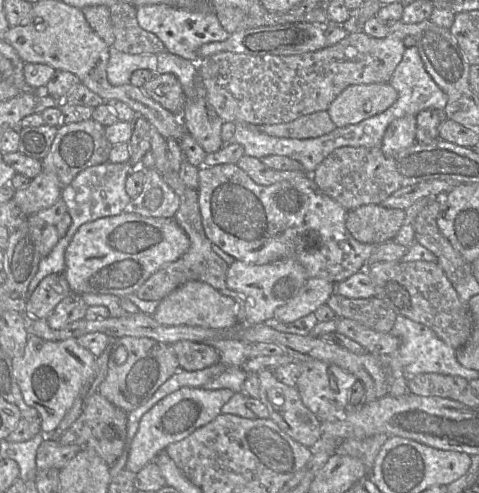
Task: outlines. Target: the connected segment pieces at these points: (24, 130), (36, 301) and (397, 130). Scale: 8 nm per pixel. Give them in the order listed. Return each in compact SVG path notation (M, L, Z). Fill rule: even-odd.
M52 125L21 127L17 131L19 134L18 152L42 160L48 155L57 130L58 128Z
M63 274L48 275L38 283L30 295L24 314L27 318L46 319L70 294L69 285Z
M405 115L394 119L387 127L381 149L386 155L395 155L416 141L416 118Z

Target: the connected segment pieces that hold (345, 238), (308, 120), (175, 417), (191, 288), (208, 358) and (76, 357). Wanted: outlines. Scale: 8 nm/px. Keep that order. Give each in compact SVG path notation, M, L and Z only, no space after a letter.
M237 164L215 165L213 167L201 166L199 169L197 191L205 235L216 247L240 262L248 264L267 264L276 260L291 258L302 265L309 278L322 278L336 284L357 272L366 271L367 261L378 246L377 244L359 242L350 234L345 225L348 210L333 198L323 193L318 188L311 175L304 175L293 180L279 182L270 186L262 186L256 184L245 171L237 166Z
M327 111L315 112L288 123L256 126L269 136L290 139L317 138L337 128Z
M183 387L158 401L141 418L132 440L125 469L137 473L171 443L178 442L196 429L208 424L221 414L221 408L232 398L230 389L203 389Z
M187 282L159 302L152 314L154 319L169 326L198 326L216 330L227 330L239 325L237 318L238 304L234 299L224 296L205 282Z
M179 341L171 344L171 347L177 357L179 370L203 370L220 361L218 351L209 343Z
M30 335L20 357L13 360L13 374L21 390L25 403L37 410L41 433L52 433L65 414L70 410L79 392L94 371L97 357L77 343L77 338L63 341L44 340Z

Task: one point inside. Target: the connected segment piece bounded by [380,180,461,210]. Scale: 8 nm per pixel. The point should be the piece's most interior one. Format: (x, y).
(405, 197)

